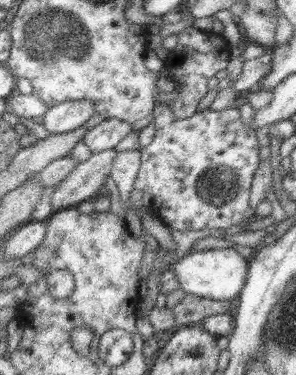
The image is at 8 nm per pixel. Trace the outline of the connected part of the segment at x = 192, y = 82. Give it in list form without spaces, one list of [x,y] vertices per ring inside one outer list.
[[[188,26],[177,34],[176,47],[168,52],[163,61],[163,67],[170,76],[170,81],[177,82],[182,86],[178,95],[172,101],[163,103],[170,109],[175,119],[191,117],[196,112],[198,102],[207,92],[207,82],[218,71],[224,70],[230,60],[231,46],[221,37],[220,33],[204,31]]]

